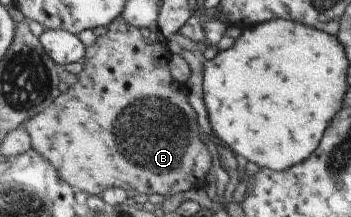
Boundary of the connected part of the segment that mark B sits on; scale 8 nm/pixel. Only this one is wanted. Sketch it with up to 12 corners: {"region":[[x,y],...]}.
{"region":[[123,17],[25,124],[87,195],[204,187],[171,51]]}

